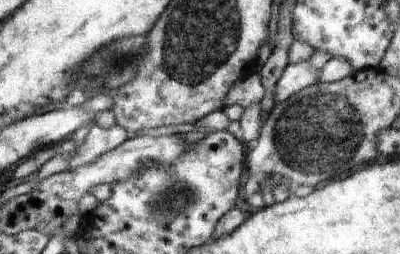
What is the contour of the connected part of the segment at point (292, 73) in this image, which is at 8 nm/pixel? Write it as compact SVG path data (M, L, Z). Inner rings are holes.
M300 62L300 64L287 64L280 80L274 84L274 104L270 108L270 114L280 102L288 100L291 96L298 94L300 90L316 83L319 70L312 68L310 62Z

